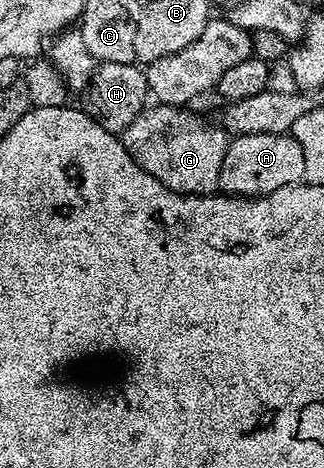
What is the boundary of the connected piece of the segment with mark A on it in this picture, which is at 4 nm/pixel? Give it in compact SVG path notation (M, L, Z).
M242 133L229 140L228 150L222 159L222 175L218 175L219 192L230 197L264 197L287 185L301 184L305 171L306 158L302 156L302 147L298 147L296 140L288 133Z

